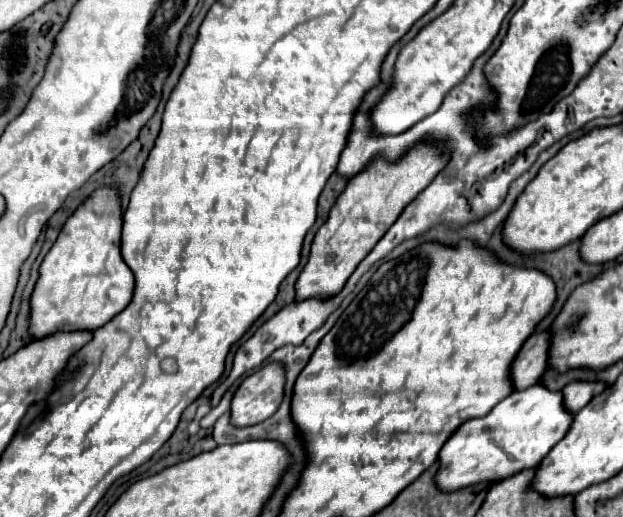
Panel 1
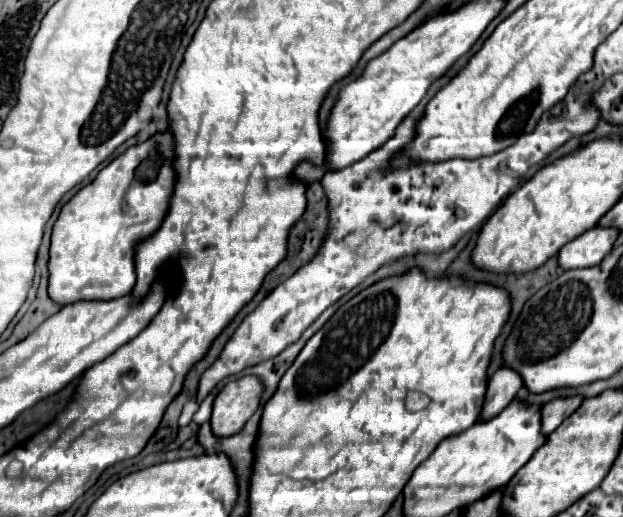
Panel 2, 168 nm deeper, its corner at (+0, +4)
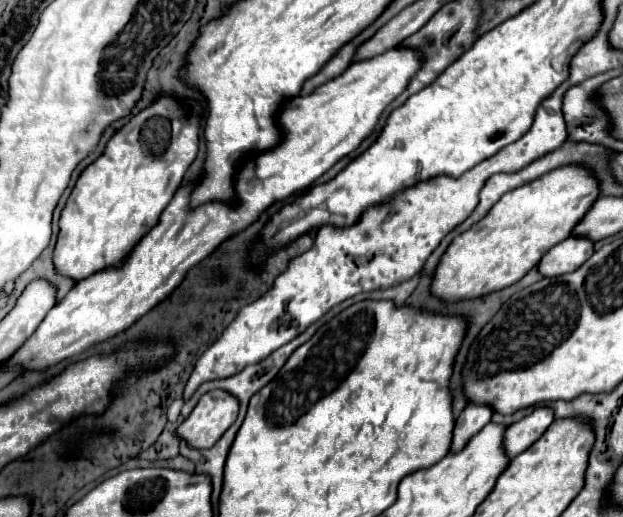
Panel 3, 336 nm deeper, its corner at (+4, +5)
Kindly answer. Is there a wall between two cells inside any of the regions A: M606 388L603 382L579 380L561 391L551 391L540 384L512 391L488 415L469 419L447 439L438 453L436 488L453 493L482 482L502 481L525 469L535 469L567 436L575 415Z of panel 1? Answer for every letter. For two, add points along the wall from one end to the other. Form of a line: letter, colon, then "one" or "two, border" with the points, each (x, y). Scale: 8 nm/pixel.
A: two, border (562, 391), (563, 406), (574, 415)

